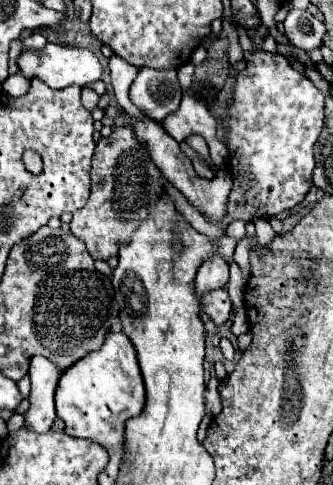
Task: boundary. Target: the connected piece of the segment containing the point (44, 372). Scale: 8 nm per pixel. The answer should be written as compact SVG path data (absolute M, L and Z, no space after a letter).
M33 357L29 377L31 377L31 395L29 395L31 405L23 415L25 419L23 427L35 433L47 433L57 417L53 395L55 395L61 371L49 359Z

